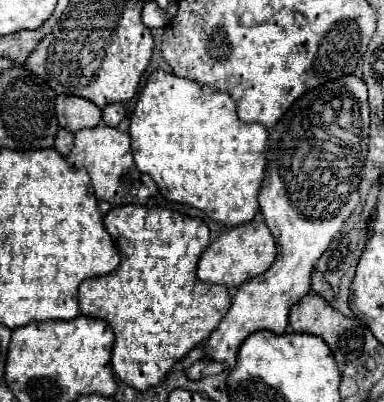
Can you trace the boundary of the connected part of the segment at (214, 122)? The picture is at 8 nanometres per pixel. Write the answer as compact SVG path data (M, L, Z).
M153 71L133 109L129 135L137 169L157 183L167 201L201 209L229 227L247 223L257 213L267 129L259 123L241 123L229 93Z

